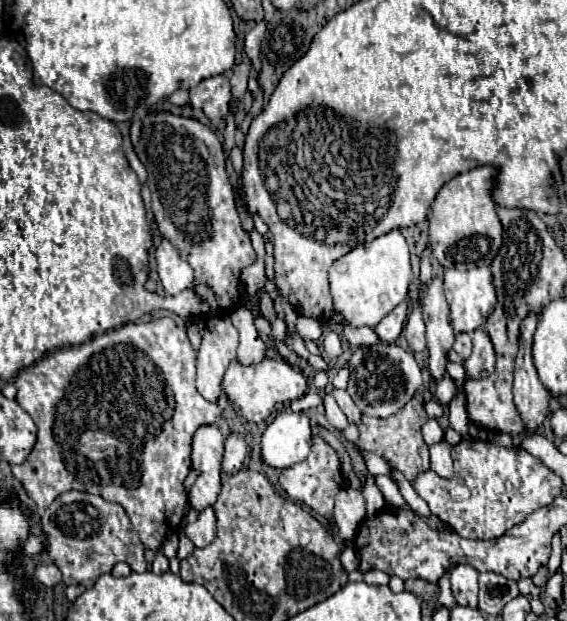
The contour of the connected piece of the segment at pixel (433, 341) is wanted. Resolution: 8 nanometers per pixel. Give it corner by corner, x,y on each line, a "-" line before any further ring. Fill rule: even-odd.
433,278
433,282
425,288
421,296
423,304
423,320
427,324
427,352
429,352
429,378
431,384
437,384
447,372
447,354
453,346
455,332
449,322
449,308
443,296
441,278

